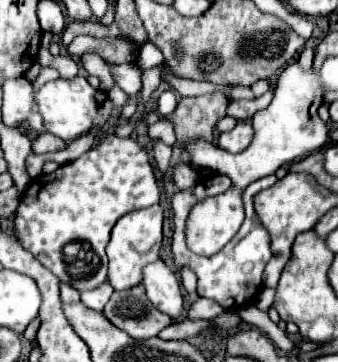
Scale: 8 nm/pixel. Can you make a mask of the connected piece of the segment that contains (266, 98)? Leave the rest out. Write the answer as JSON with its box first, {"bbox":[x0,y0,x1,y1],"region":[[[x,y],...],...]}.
{"bbox":[228,92,274,120],"region":[[[266,92],[260,98],[254,98],[254,100],[236,100],[236,102],[230,102],[228,104],[228,116],[236,118],[236,120],[250,120],[258,110],[262,110],[264,106],[270,104],[272,96],[274,96],[272,92]]]}

